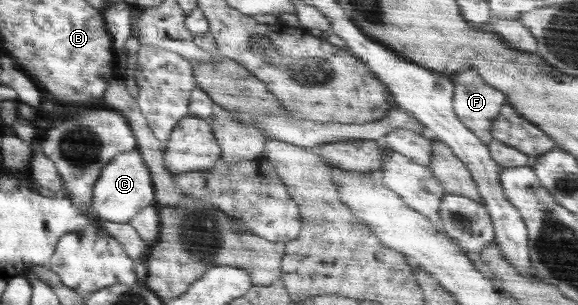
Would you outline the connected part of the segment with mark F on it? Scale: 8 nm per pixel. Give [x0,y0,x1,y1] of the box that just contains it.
[452,69,506,143]

